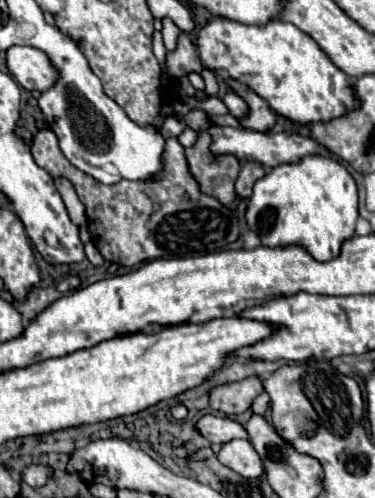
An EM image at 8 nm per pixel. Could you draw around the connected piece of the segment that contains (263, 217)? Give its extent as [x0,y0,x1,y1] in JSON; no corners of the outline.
[246,155,358,261]

